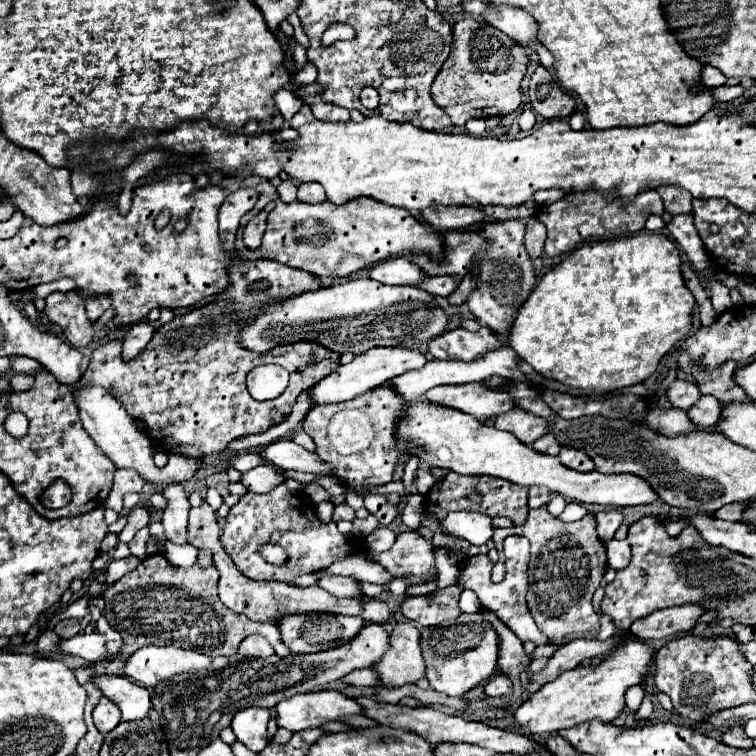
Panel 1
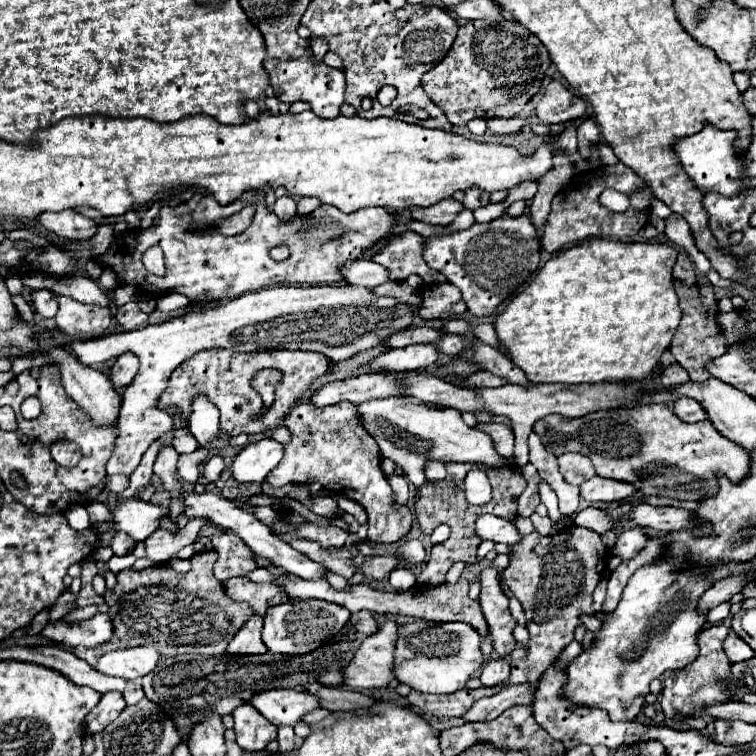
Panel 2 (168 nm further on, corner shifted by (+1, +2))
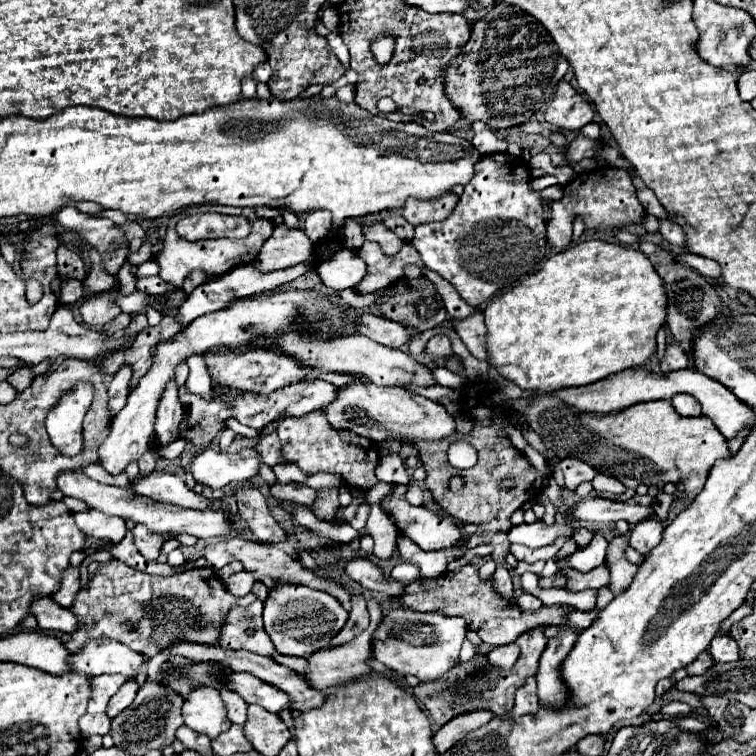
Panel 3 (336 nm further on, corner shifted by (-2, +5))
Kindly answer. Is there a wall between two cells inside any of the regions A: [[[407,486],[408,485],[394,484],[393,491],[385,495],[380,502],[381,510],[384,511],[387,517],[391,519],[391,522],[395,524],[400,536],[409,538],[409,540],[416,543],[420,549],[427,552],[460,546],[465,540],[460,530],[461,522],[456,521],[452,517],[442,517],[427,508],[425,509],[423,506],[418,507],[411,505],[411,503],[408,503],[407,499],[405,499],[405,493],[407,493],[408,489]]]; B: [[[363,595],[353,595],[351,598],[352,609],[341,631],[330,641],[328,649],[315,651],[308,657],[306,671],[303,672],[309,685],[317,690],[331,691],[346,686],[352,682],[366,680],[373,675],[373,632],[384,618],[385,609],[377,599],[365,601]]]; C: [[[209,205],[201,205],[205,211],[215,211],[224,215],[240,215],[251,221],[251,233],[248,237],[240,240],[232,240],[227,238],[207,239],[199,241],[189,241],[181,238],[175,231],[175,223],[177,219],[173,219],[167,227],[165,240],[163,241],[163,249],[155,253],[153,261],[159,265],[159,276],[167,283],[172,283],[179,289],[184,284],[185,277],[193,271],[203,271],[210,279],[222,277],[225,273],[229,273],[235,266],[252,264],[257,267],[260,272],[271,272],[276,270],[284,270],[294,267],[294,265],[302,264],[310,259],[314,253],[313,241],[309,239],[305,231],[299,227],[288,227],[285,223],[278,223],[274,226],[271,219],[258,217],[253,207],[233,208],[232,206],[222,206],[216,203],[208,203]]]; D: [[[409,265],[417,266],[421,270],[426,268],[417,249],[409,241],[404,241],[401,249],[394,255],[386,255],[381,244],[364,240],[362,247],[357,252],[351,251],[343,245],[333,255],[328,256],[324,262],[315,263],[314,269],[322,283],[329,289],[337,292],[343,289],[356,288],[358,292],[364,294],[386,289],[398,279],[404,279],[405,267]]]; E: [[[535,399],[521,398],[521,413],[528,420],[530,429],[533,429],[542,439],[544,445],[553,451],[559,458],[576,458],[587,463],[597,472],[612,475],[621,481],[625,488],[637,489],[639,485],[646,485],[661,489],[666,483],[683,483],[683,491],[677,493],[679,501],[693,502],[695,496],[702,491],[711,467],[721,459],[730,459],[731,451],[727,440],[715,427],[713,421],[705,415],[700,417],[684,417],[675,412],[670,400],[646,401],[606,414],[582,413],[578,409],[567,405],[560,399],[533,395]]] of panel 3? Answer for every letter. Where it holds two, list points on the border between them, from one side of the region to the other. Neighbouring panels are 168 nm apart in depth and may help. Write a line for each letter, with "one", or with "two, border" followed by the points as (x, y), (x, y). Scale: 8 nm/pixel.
A: one
B: two, border (368, 601), (368, 625), (347, 642), (329, 647)
C: two, border (274, 226), (272, 232), (260, 246), (256, 258), (251, 263)
D: two, border (357, 252), (365, 263), (366, 274), (356, 287)
E: one

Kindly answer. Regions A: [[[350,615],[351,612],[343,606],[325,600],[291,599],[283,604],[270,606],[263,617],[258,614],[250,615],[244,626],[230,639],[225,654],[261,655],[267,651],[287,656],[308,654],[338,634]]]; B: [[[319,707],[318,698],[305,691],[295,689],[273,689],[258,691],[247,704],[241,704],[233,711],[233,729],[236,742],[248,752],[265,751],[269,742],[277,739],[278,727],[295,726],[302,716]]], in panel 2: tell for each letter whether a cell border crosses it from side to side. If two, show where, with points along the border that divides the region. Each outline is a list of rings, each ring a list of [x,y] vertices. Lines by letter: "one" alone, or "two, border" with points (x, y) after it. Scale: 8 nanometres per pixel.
A: two, border (263, 617), (260, 635), (267, 650)
B: two, border (249, 702), (263, 715), (277, 727)

